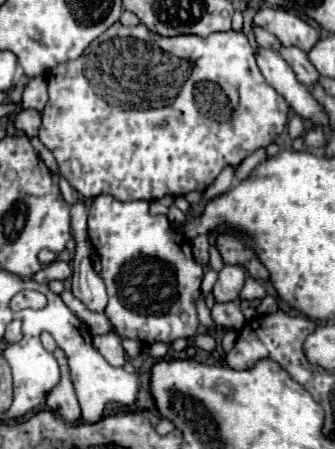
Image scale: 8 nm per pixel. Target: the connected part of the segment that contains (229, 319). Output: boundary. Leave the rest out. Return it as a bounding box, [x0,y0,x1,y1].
[212,304,244,330]

